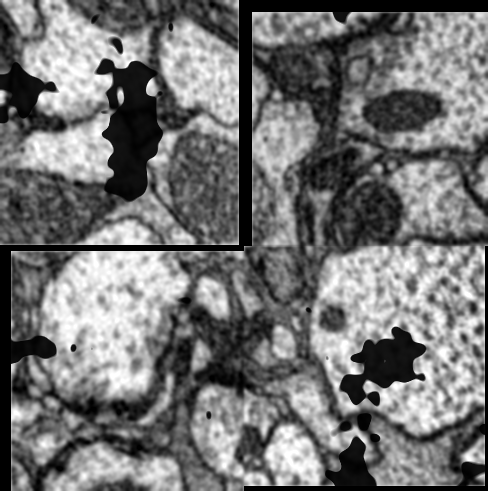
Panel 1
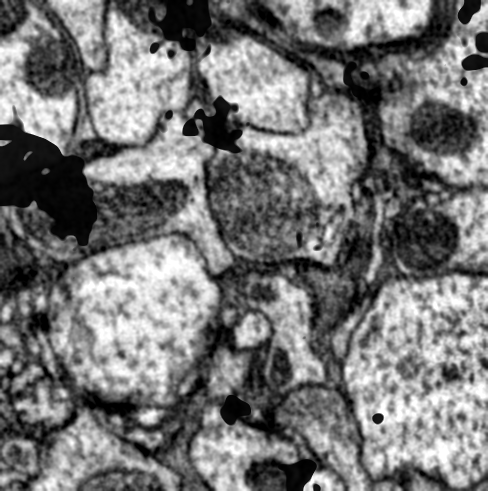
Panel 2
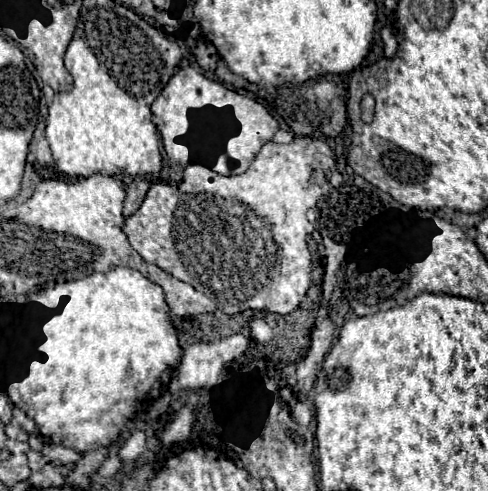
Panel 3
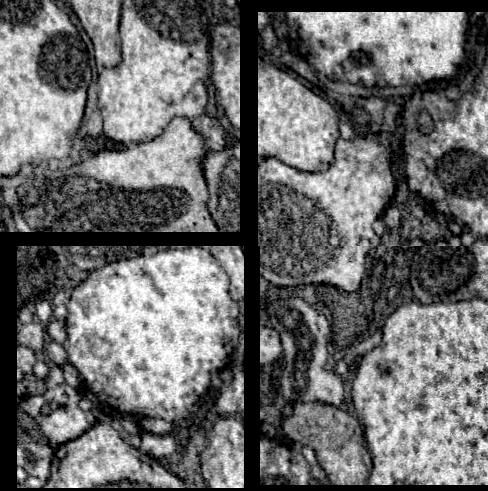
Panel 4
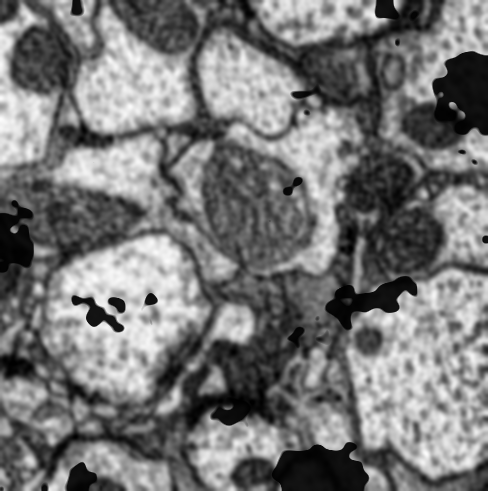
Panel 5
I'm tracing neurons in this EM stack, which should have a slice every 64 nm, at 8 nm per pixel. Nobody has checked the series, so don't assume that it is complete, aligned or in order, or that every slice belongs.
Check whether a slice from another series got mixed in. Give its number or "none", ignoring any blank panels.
none

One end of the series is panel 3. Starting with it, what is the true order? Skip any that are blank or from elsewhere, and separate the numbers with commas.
3, 5, 1, 4, 2

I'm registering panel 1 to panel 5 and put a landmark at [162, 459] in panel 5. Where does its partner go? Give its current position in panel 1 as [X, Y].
[168, 454]

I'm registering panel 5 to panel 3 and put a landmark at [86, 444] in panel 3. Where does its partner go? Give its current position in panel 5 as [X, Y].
[126, 400]

